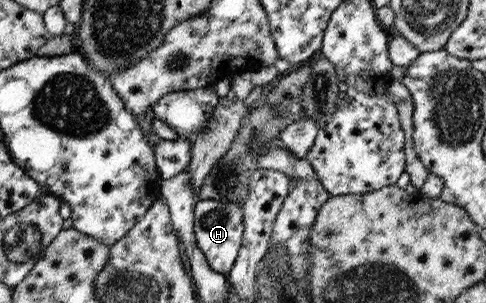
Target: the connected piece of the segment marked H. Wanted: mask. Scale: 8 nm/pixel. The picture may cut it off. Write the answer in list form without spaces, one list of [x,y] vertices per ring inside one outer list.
[[[199,199],[194,205],[192,221],[196,246],[202,251],[208,266],[223,275],[230,270],[240,246],[243,231],[241,208],[237,201],[217,199]]]

